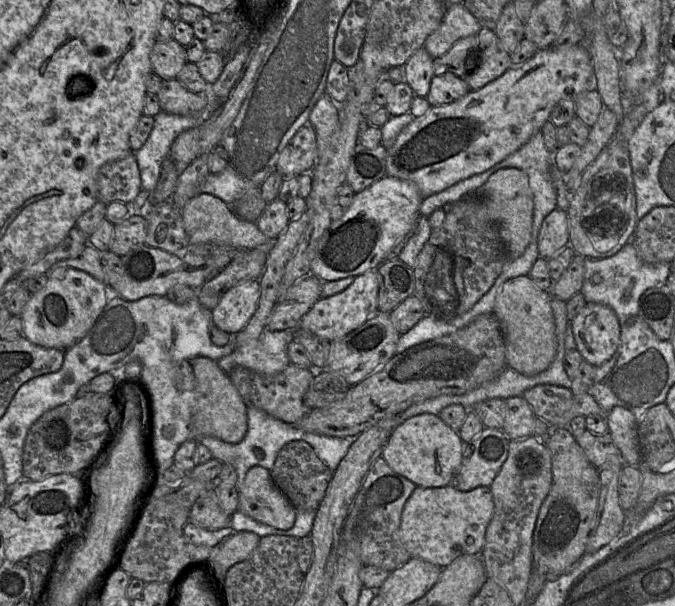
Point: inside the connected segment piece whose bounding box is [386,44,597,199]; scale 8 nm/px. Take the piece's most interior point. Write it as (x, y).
(451, 142)

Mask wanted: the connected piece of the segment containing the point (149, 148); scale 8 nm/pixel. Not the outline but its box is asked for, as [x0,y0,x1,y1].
[132,110,205,193]

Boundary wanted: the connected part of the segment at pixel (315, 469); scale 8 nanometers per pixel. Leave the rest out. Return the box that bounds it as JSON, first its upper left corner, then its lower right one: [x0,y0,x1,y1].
[271,440,334,511]

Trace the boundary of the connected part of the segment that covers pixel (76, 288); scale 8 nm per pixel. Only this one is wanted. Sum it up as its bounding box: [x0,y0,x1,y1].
[20,268,111,350]

